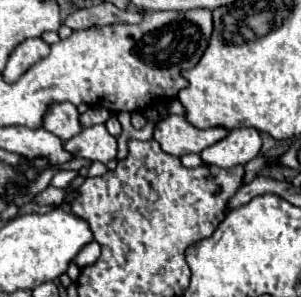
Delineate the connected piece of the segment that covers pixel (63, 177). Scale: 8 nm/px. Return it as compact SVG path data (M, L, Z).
M58 172L54 178L52 178L52 186L56 186L56 188L66 188L74 178L78 176L78 172Z

